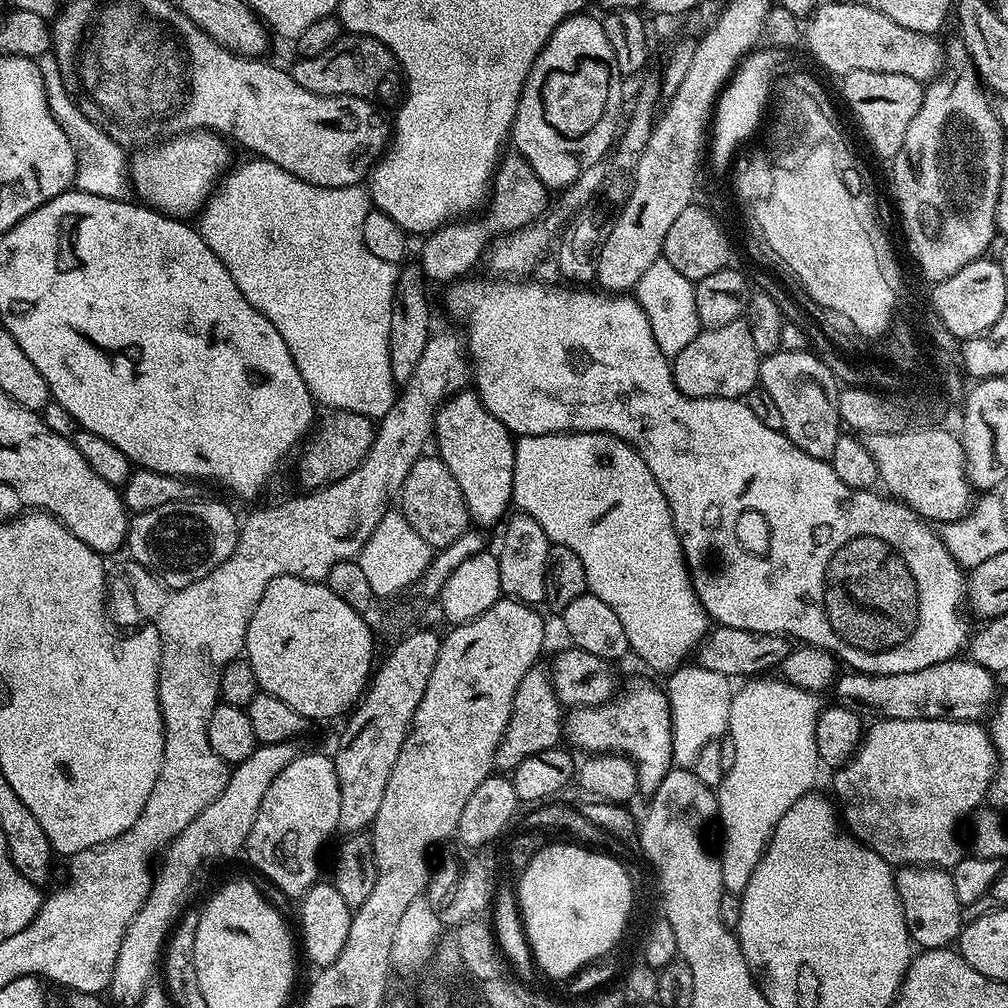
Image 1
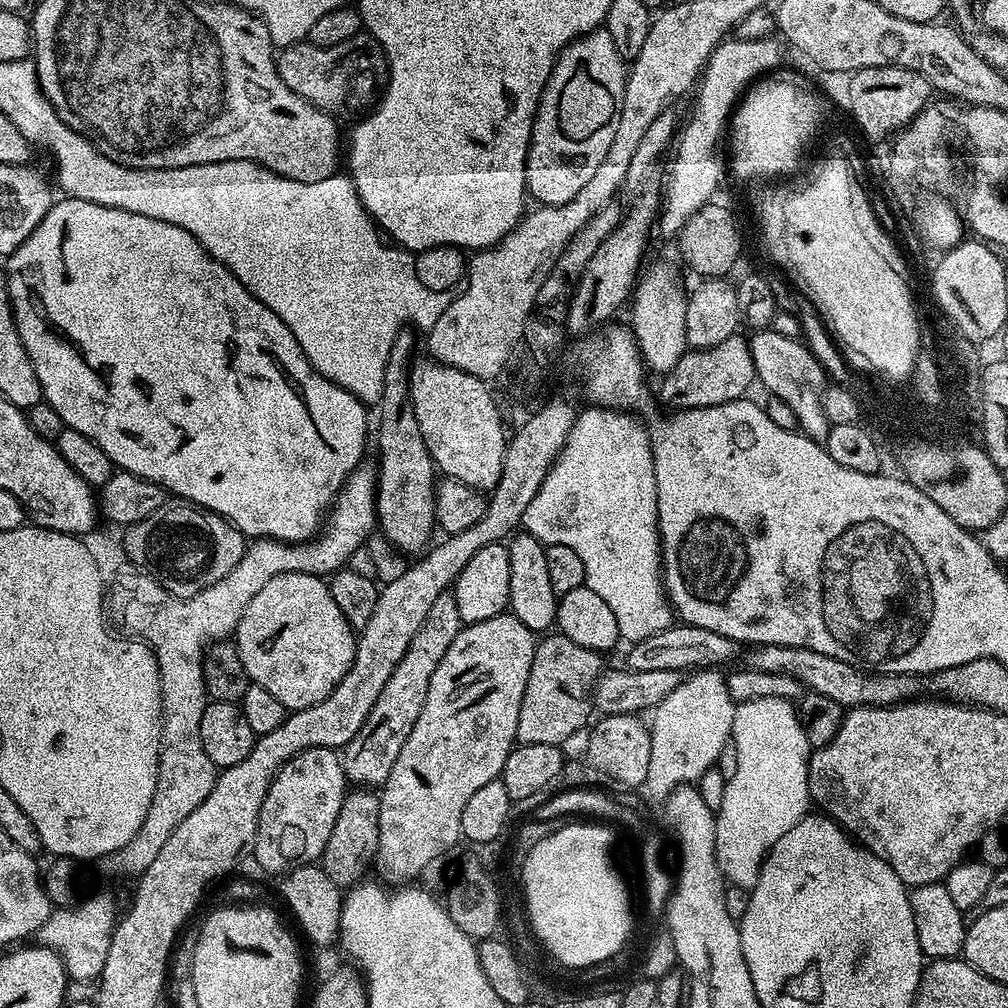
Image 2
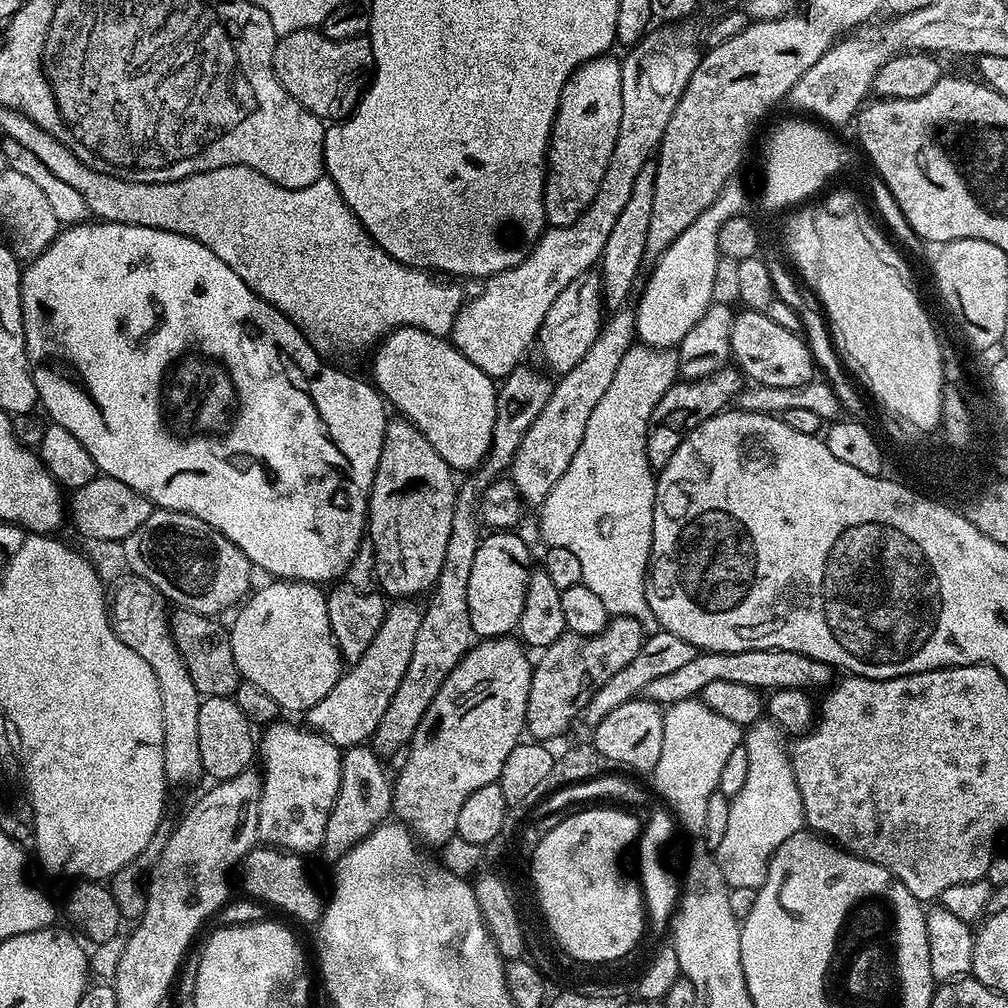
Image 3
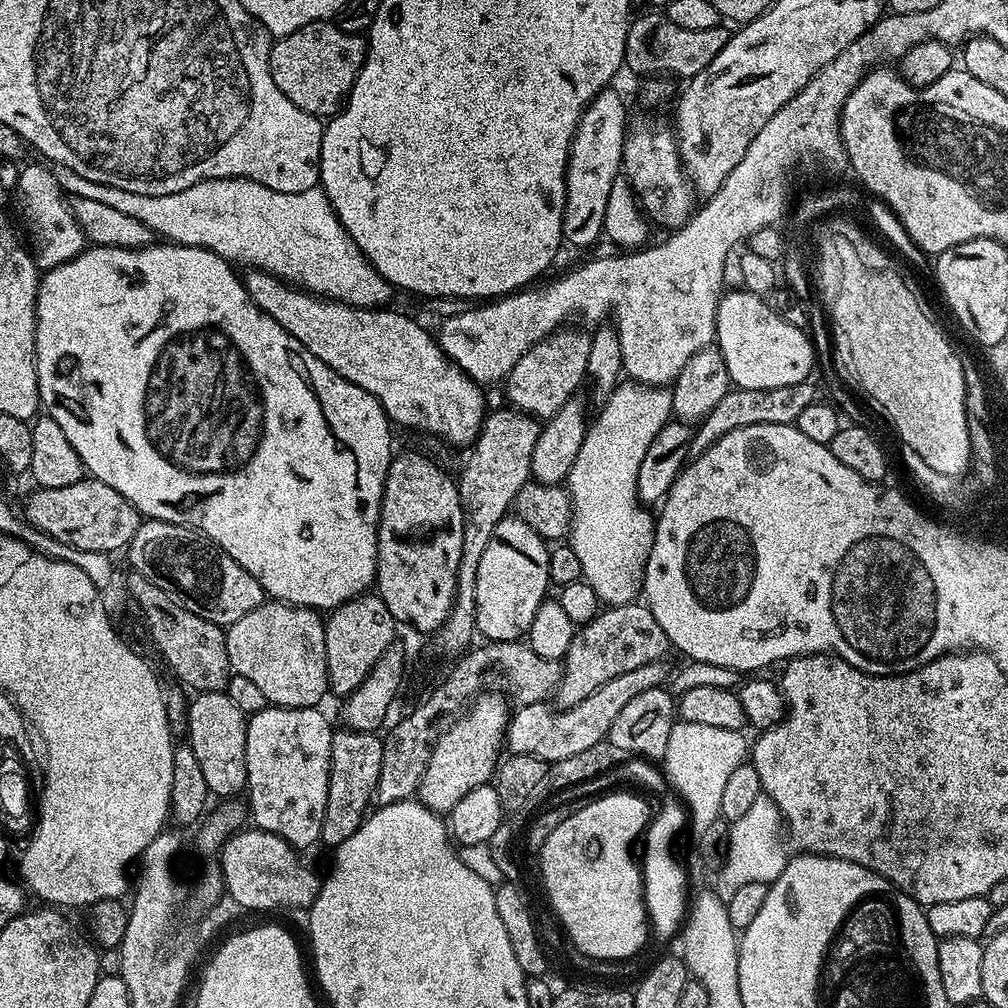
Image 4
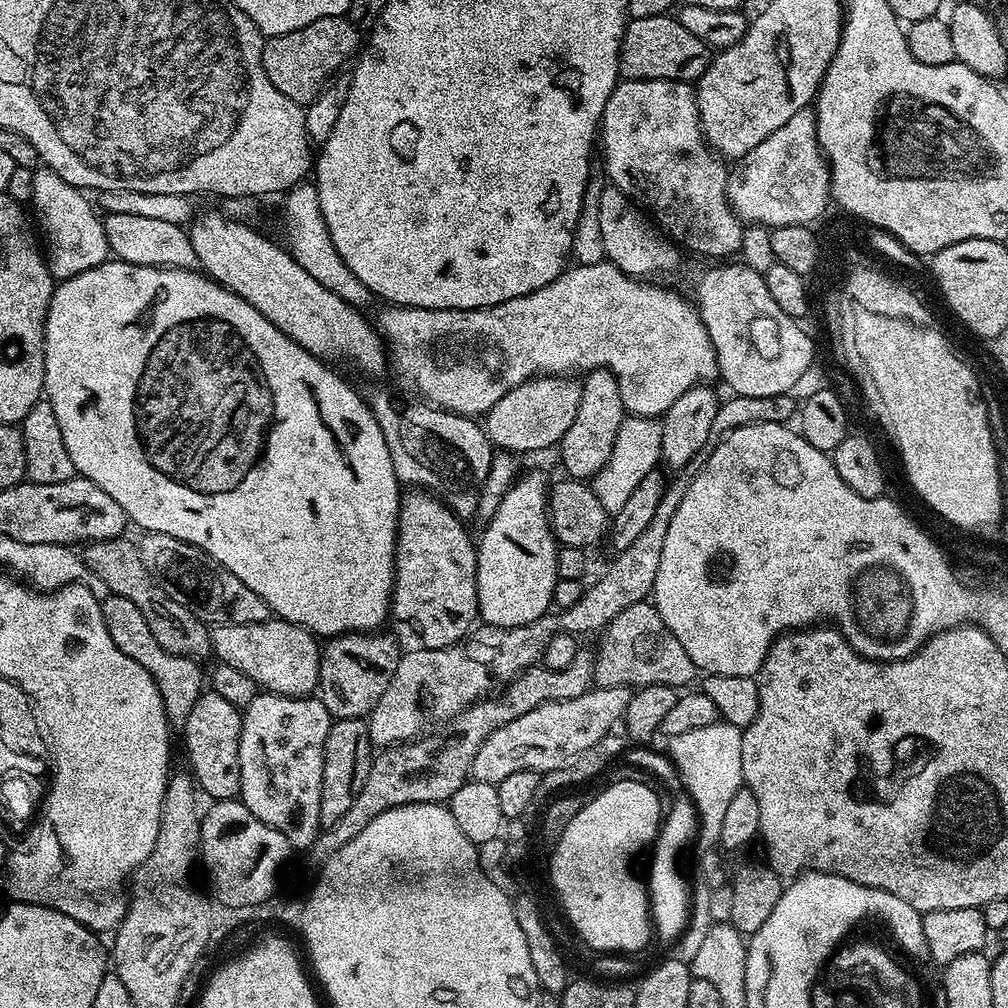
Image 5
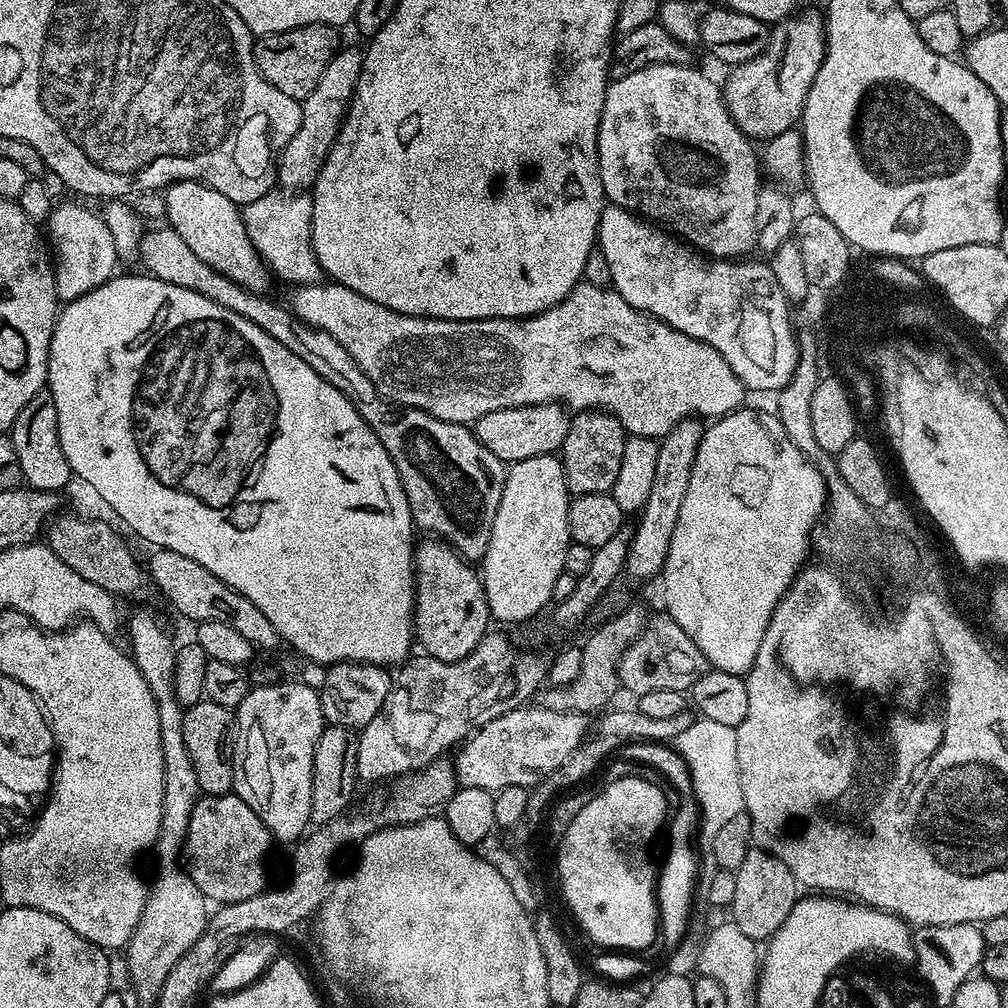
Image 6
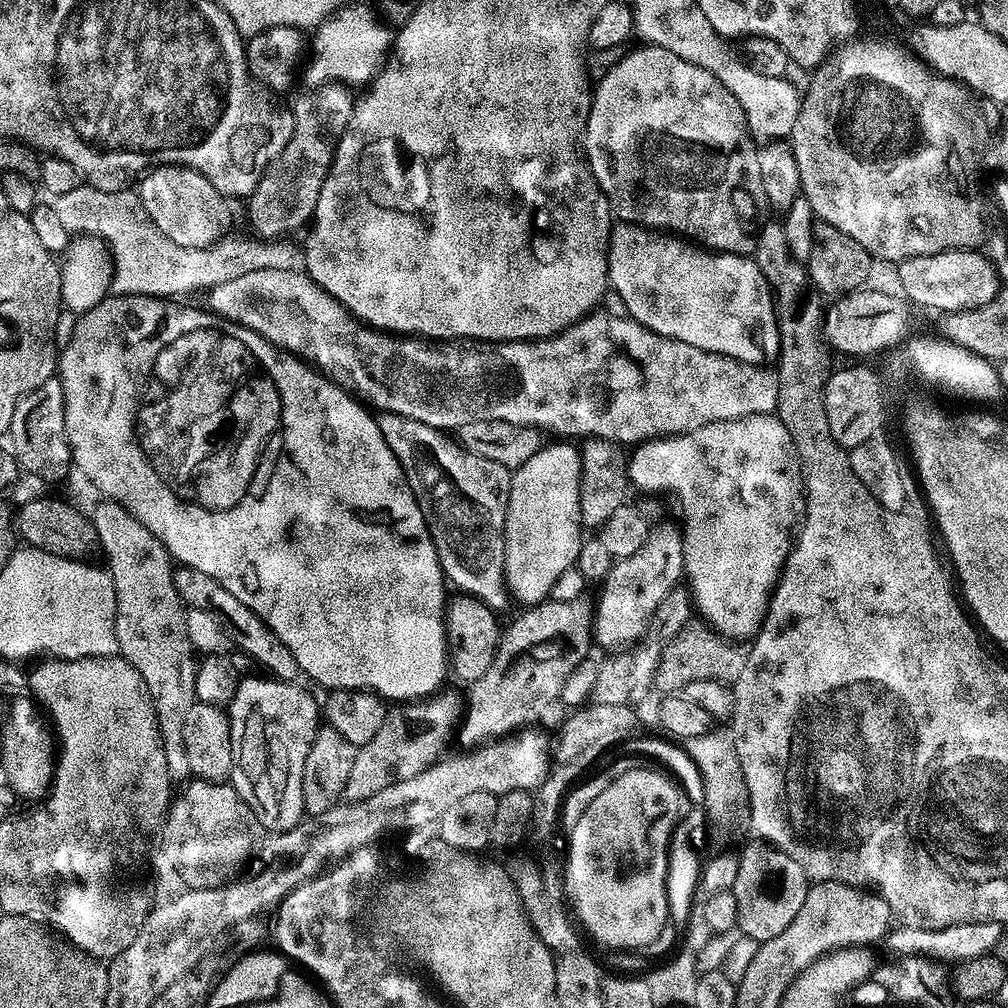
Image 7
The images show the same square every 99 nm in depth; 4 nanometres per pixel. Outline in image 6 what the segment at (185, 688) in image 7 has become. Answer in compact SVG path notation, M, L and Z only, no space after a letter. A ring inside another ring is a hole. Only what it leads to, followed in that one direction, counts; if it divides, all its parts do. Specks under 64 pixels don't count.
M140 608L128 620L128 640L132 643L130 655L142 678L146 678L146 686L156 699L158 706L158 722L160 723L160 737L162 738L162 822L158 830L158 838L154 845L154 852L160 855L160 860L168 864L156 877L153 878L152 884L148 888L148 897L144 903L144 909L140 915L138 926L134 930L132 937L128 939L126 953L128 952L128 976L132 979L132 984L136 987L136 996L142 1003L148 1006L155 1005L156 997L159 996L162 986L166 982L166 974L174 970L178 958L198 942L198 938L203 934L204 928L208 925L210 919L210 904L202 894L202 890L194 881L187 871L184 872L176 863L179 862L180 856L185 855L186 845L188 842L188 827L190 826L190 816L194 814L194 806L199 802L202 795L198 786L198 774L194 774L194 762L190 762L190 754L186 750L186 738L182 738L182 722L186 708L180 704L175 696L175 660L178 649L177 642L172 641L170 633L164 629L164 624L148 608Z

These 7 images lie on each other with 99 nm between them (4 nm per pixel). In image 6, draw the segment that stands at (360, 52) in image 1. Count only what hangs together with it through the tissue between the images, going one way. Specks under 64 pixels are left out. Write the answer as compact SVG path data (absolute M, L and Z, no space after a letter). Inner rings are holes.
M307 24L294 30L259 37L253 43L252 53L256 55L256 65L262 78L278 86L282 94L304 101L313 92L314 86L318 86L322 70L330 66L330 58L334 58L334 54L341 47L342 41L336 37L336 32L337 29L330 24Z

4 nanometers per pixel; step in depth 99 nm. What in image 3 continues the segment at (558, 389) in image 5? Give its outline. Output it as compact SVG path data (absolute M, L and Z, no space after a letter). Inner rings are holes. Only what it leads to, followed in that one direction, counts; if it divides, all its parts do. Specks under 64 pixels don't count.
M596 270L574 278L570 286L566 286L566 290L562 290L558 298L554 298L554 306L546 310L546 318L542 322L538 337L538 349L540 348L540 356L545 364L543 367L549 373L569 372L574 370L574 366L578 366L578 362L582 362L586 350L590 350L590 346L594 346L598 338L605 310L602 277Z

